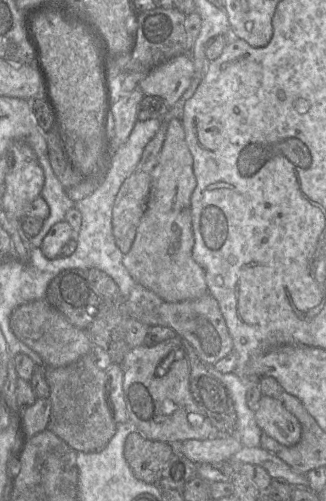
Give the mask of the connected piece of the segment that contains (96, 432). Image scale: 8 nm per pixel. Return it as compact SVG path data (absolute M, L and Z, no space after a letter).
M89 353L66 366L46 367L51 403L48 428L76 451L100 452L116 432L118 423L111 417L105 398L106 374Z

